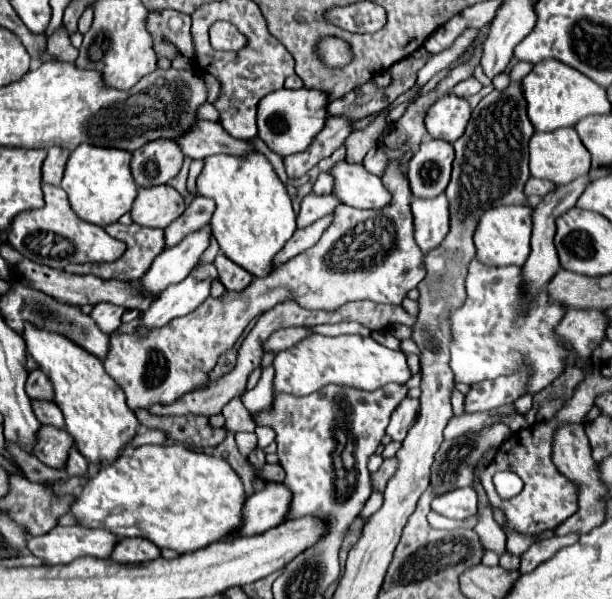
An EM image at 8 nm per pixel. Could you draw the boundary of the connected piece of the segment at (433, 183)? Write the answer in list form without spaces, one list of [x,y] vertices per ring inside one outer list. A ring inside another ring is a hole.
[[[446,140],[422,142],[418,152],[408,162],[408,180],[412,196],[434,198],[444,192],[450,182],[452,160],[454,148]]]

